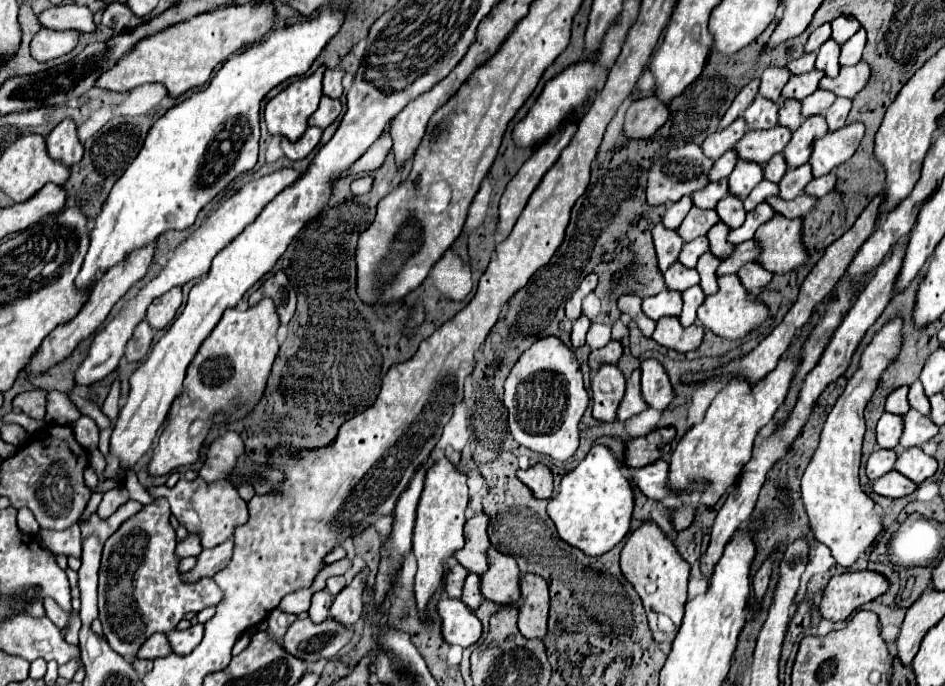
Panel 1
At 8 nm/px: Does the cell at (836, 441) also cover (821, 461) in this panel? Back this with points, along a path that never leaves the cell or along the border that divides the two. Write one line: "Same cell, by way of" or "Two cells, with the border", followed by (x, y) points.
Same cell, by way of (829, 452)

